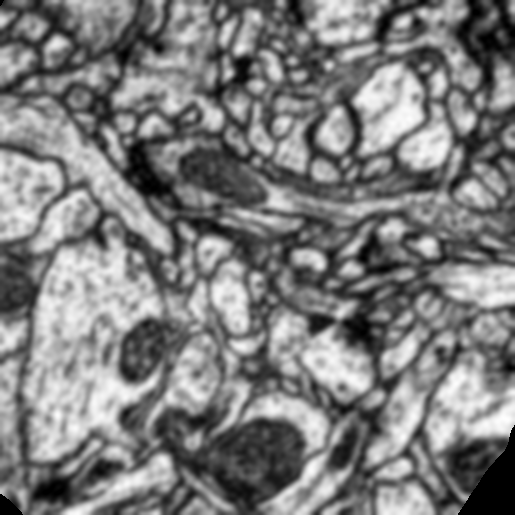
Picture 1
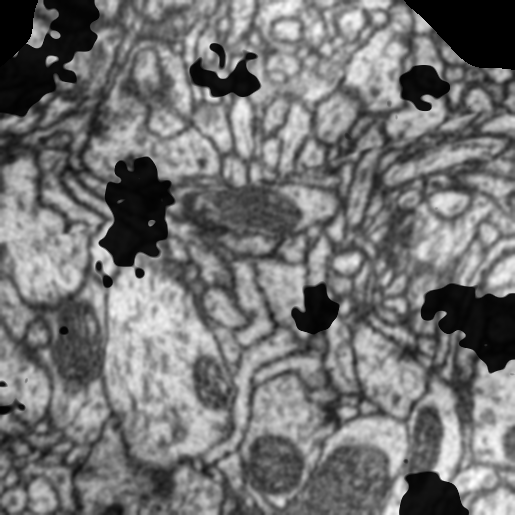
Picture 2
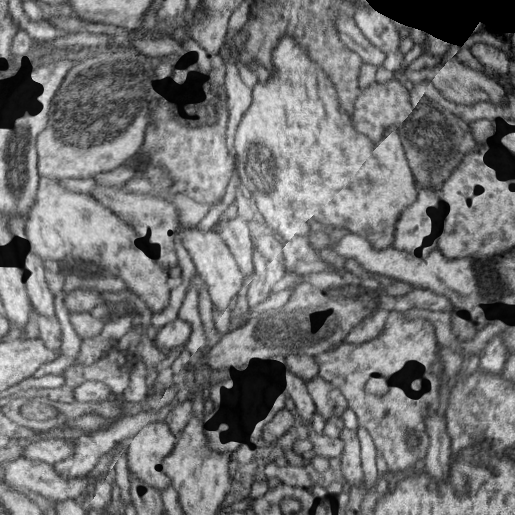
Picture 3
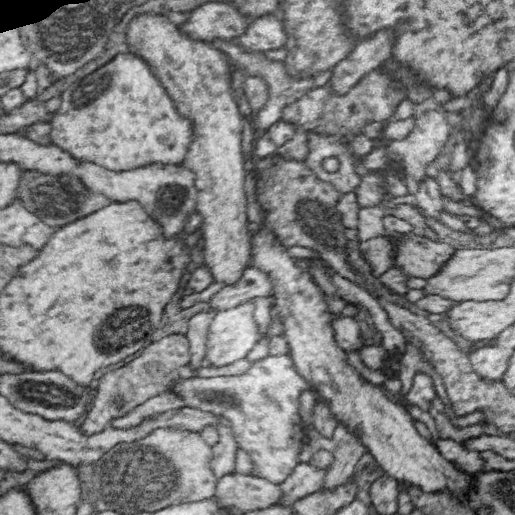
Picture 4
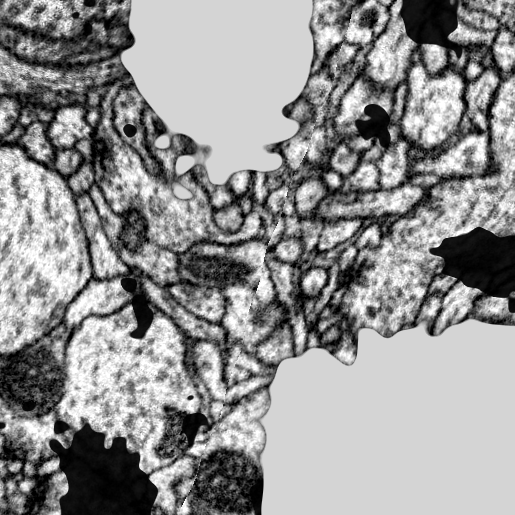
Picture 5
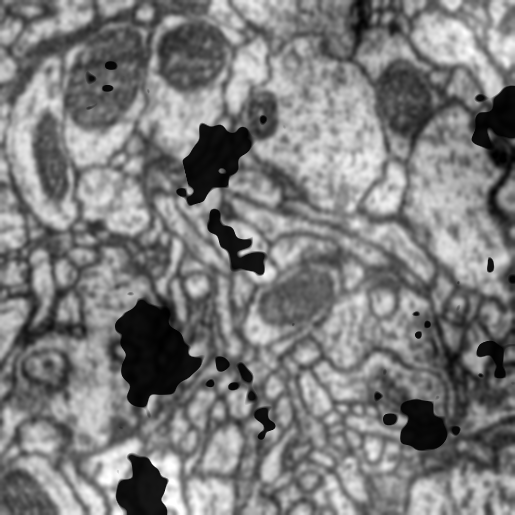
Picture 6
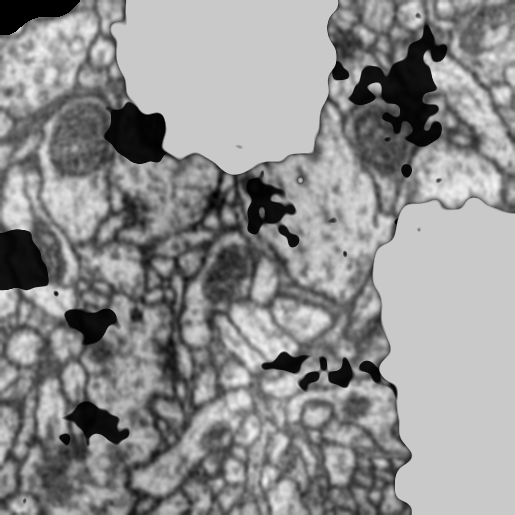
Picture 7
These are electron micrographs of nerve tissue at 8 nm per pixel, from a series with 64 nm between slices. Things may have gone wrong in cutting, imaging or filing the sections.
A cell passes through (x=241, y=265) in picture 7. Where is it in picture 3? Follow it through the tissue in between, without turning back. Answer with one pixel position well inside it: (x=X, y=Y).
(x=175, y=334)

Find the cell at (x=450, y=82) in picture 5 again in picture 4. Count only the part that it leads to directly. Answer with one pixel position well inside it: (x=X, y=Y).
(x=479, y=320)

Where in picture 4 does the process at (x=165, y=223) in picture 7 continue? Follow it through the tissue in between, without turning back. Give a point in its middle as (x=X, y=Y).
(x=119, y=391)

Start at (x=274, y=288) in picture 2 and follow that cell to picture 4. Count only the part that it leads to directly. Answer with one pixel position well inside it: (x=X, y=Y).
(x=233, y=334)

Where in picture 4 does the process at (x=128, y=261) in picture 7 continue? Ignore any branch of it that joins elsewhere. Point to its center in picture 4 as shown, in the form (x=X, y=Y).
(x=259, y=404)

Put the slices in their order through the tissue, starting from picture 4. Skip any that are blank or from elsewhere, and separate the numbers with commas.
4, 1, 3, 2, 6, 5, 7

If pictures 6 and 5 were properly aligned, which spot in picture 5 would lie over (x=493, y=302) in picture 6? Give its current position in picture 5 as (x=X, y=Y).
(x=30, y=161)

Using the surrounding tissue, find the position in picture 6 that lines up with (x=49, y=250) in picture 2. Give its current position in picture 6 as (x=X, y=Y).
(x=440, y=151)

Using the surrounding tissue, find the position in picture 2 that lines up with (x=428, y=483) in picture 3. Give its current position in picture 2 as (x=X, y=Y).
(x=141, y=19)

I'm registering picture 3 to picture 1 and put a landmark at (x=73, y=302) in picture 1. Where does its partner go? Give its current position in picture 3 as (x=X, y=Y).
(x=342, y=170)

